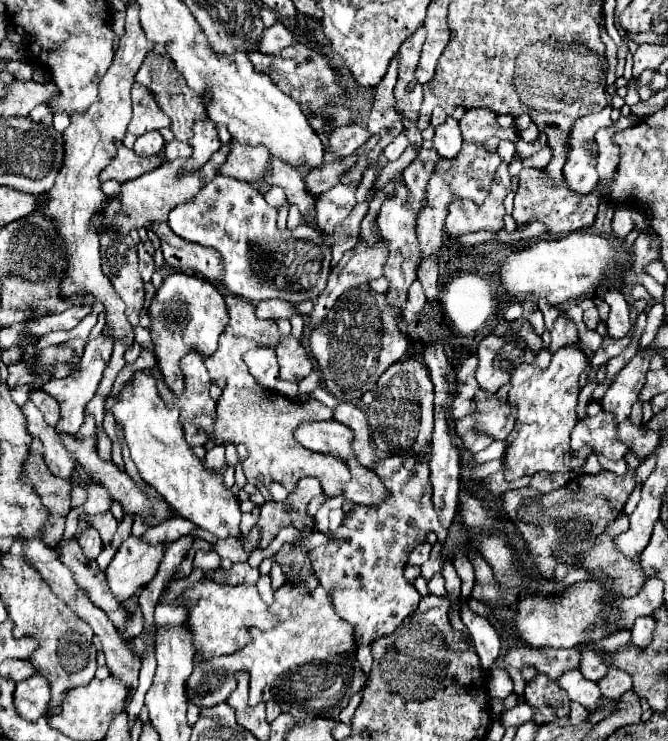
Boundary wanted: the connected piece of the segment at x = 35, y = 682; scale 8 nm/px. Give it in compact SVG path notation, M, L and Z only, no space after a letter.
M34 673L32 677L20 681L14 691L14 705L22 719L38 721L50 703L50 683L44 675Z

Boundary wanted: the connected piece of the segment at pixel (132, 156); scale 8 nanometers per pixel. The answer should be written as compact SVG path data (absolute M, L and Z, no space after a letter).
M116 143L116 155L110 159L108 167L102 171L100 179L116 179L116 181L130 181L136 179L138 175L144 175L156 167L162 165L162 157L152 155L152 157L140 157L132 149L126 149L122 143Z

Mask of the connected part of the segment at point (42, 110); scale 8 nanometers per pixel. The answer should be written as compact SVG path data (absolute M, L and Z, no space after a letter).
M42 105L42 107L34 107L34 111L30 113L30 117L42 125L52 125L52 111L48 105Z

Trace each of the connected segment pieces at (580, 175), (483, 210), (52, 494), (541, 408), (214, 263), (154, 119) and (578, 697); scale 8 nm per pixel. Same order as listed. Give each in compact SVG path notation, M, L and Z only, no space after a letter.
M604 107L600 113L584 115L578 119L578 123L572 129L570 135L570 153L568 161L564 165L564 175L578 193L592 191L598 183L598 143L596 143L596 131L612 127L610 119L610 107Z
M502 163L496 171L490 195L482 205L466 199L454 199L446 217L448 235L464 235L476 231L500 231L504 227L504 197L510 193L512 177L508 173L508 163Z
M32 447L30 459L26 463L26 471L30 475L30 481L34 483L36 491L42 495L42 501L46 503L46 507L50 509L52 517L50 523L46 527L50 527L50 531L46 531L46 539L44 543L50 545L54 543L54 539L60 539L64 533L64 519L70 511L70 479L56 479L50 469L46 467L44 459L42 459L42 447Z
M562 347L552 355L546 369L534 365L518 365L512 375L512 389L508 393L510 405L518 405L516 423L508 437L508 449L504 457L504 475L508 481L534 475L536 471L566 471L568 463L576 459L570 449L570 433L578 423L576 407L580 393L580 373L588 367L590 355L578 347Z
M158 223L152 227L154 233L162 241L164 259L170 267L178 271L188 271L206 277L210 283L218 283L224 275L224 261L218 251L212 247L198 247L198 243L186 243L184 239L178 239L166 223Z
M134 83L132 87L132 105L134 105L134 115L128 125L128 133L140 137L148 131L170 127L170 117L160 109L152 91L140 83Z
M566 671L566 675L558 679L558 685L570 695L570 701L578 701L590 713L608 711L608 715L614 715L620 709L620 701L604 699L598 685L586 679L580 671Z

